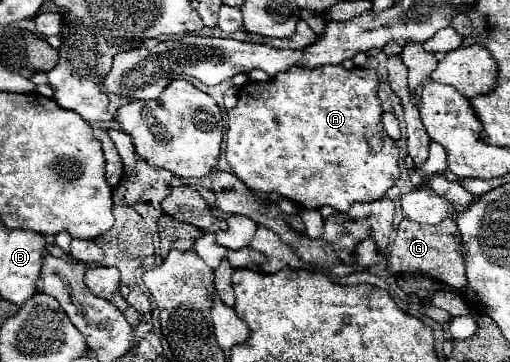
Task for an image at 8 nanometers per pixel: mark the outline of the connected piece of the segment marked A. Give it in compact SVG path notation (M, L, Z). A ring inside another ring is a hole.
M319 66L313 70L307 68L289 68L287 72L273 76L267 82L247 82L245 86L239 88L239 102L233 110L229 110L229 120L227 120L227 146L225 146L225 156L227 162L233 168L233 174L245 182L247 188L255 192L277 192L283 198L299 204L301 208L321 208L321 206L331 206L337 212L347 212L353 202L375 202L385 196L385 192L399 180L399 150L393 138L389 138L383 130L381 116L381 100L377 96L379 80L373 68L353 68L345 70L343 66Z

